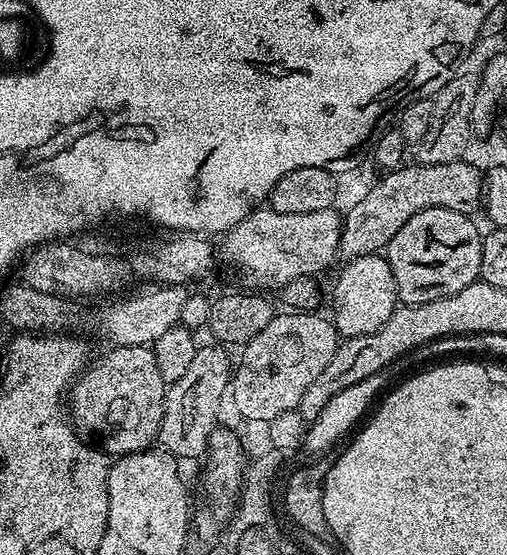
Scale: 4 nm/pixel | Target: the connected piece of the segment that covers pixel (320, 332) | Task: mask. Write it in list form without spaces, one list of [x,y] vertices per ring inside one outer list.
[[[281,311],[255,338],[243,345],[240,364],[235,365],[230,381],[230,404],[236,407],[241,420],[265,421],[286,414],[291,408],[299,409],[302,394],[322,370],[326,370],[330,358],[338,347],[336,325],[327,315],[316,312]]]

